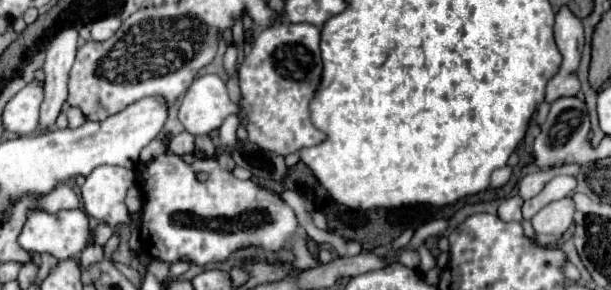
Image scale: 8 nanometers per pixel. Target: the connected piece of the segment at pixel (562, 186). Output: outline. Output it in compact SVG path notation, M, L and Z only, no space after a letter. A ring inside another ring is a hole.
M555 175L537 197L525 201L525 205L523 205L523 217L531 219L539 209L543 209L545 205L549 205L551 201L557 201L557 199L563 199L563 197L571 195L573 189L575 189L575 185L577 185L575 177L571 177L571 175Z

